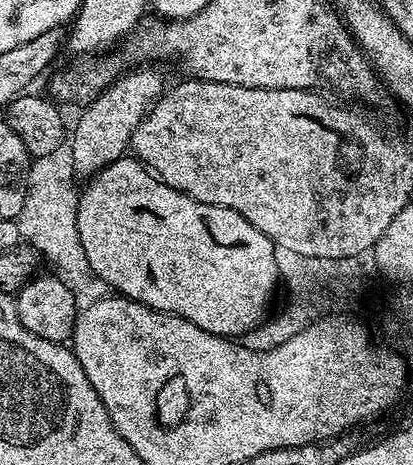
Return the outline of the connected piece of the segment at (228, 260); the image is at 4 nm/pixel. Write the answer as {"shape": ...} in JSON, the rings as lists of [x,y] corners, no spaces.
{"shape":[[[132,155],[120,157],[104,169],[98,170],[89,181],[92,182],[84,190],[81,188],[78,193],[77,229],[78,239],[82,243],[86,259],[89,260],[93,278],[105,281],[109,290],[115,291],[119,296],[128,297],[131,301],[137,301],[163,313],[178,315],[182,319],[202,327],[202,331],[210,331],[219,337],[243,338],[240,337],[243,333],[250,332],[263,319],[264,312],[269,310],[272,305],[268,297],[268,289],[272,289],[272,282],[275,280],[272,271],[275,259],[268,261],[268,241],[264,241],[262,231],[258,231],[258,227],[254,227],[254,223],[242,219],[242,215],[238,215],[238,211],[228,213],[228,209],[217,209],[208,205],[192,205],[192,201],[188,201],[184,197],[176,197],[179,192],[177,189],[160,180],[144,162],[136,160]]]}

